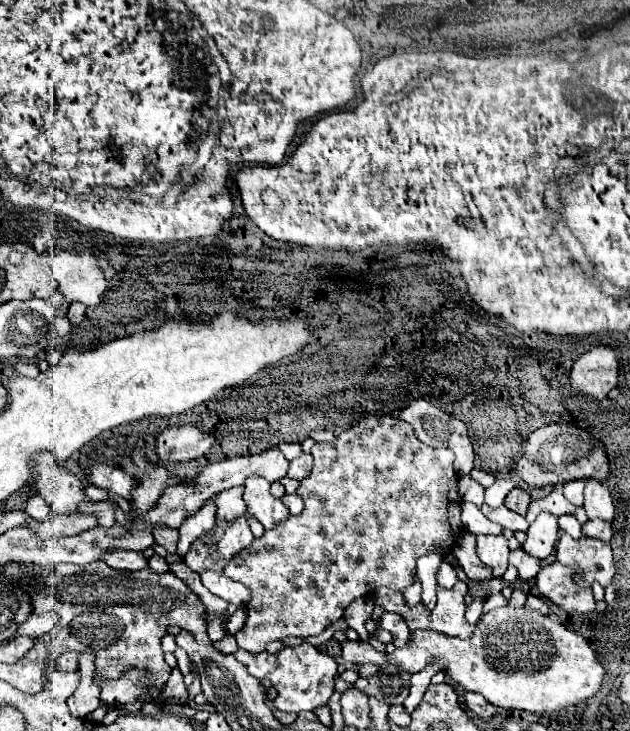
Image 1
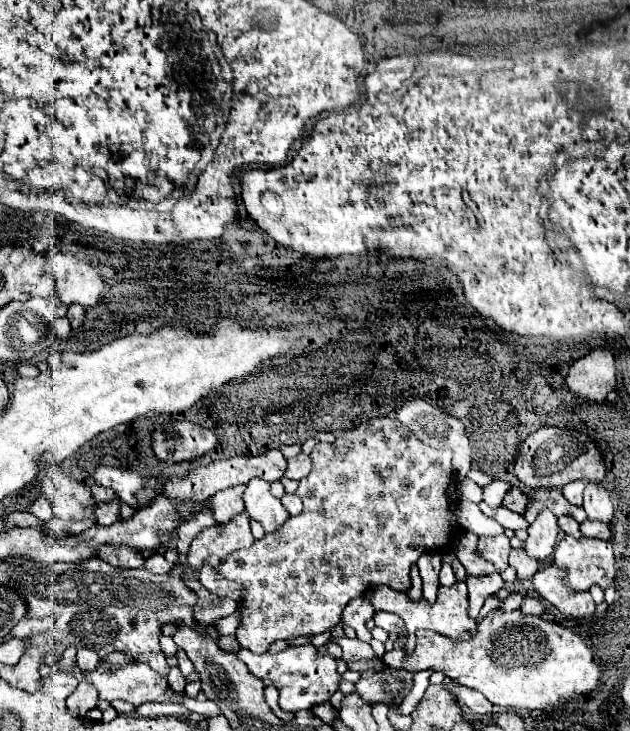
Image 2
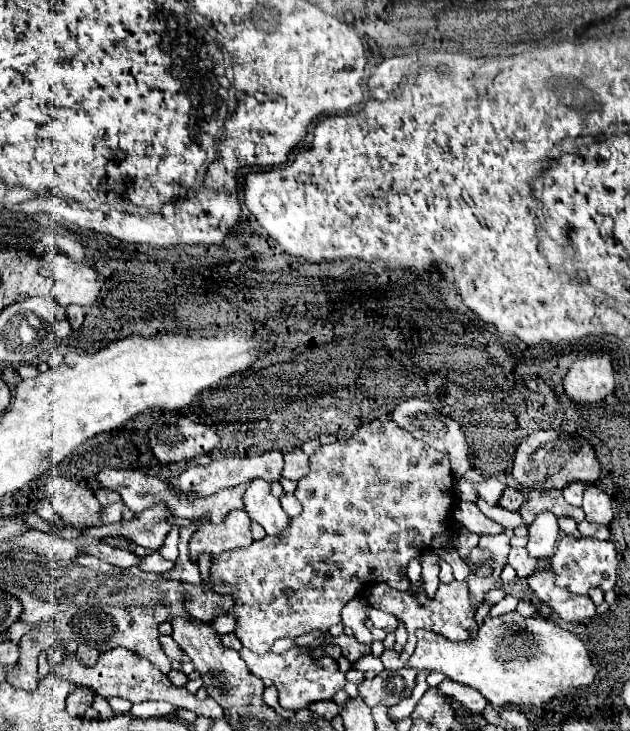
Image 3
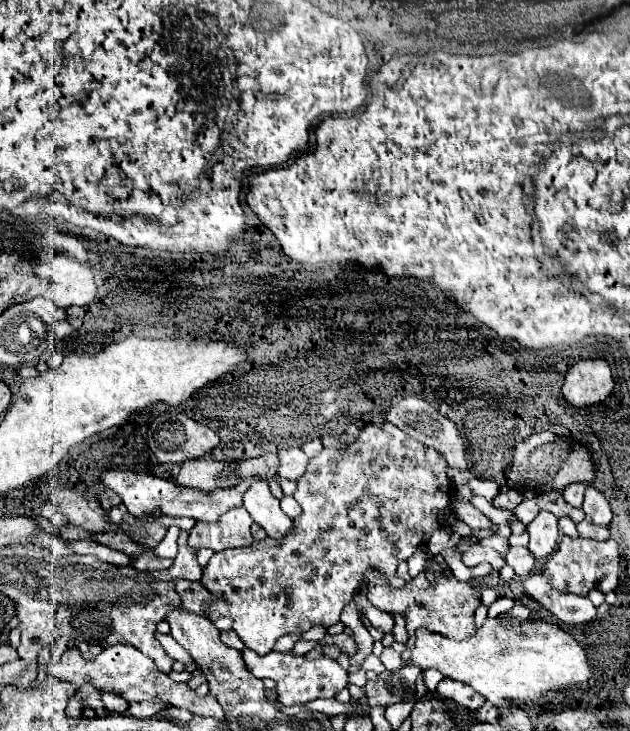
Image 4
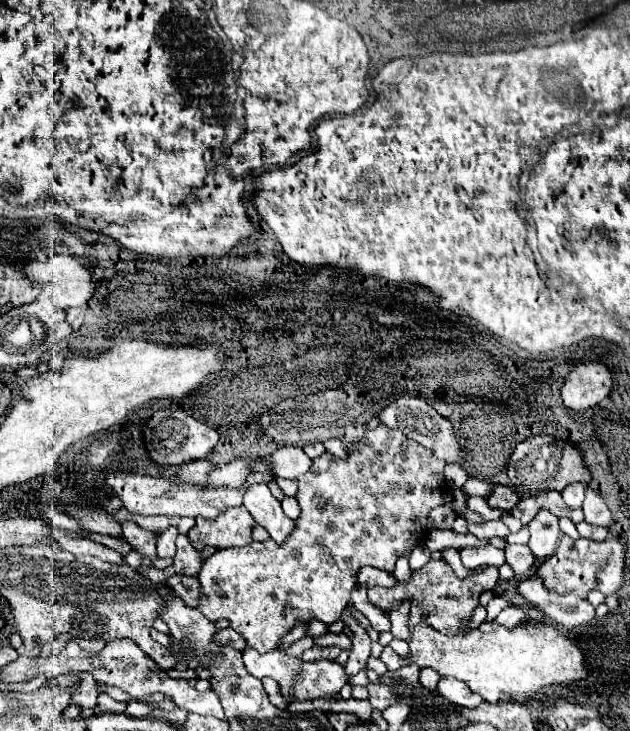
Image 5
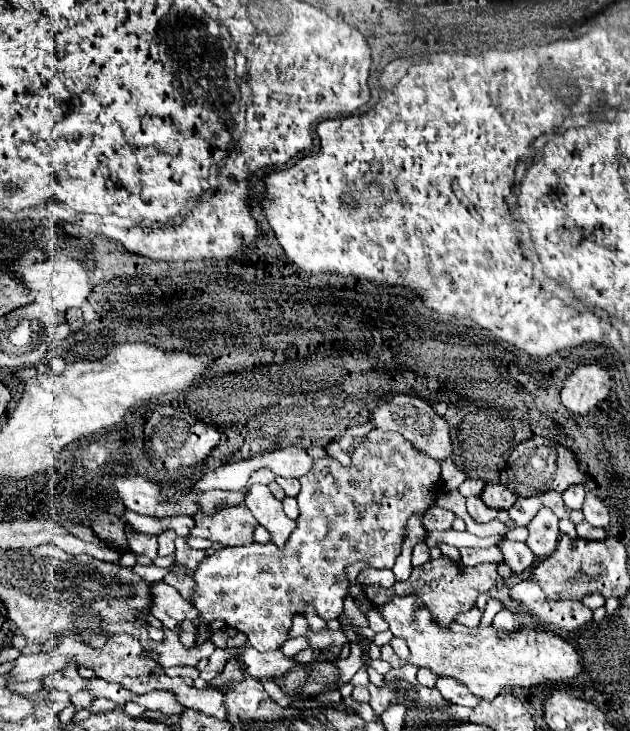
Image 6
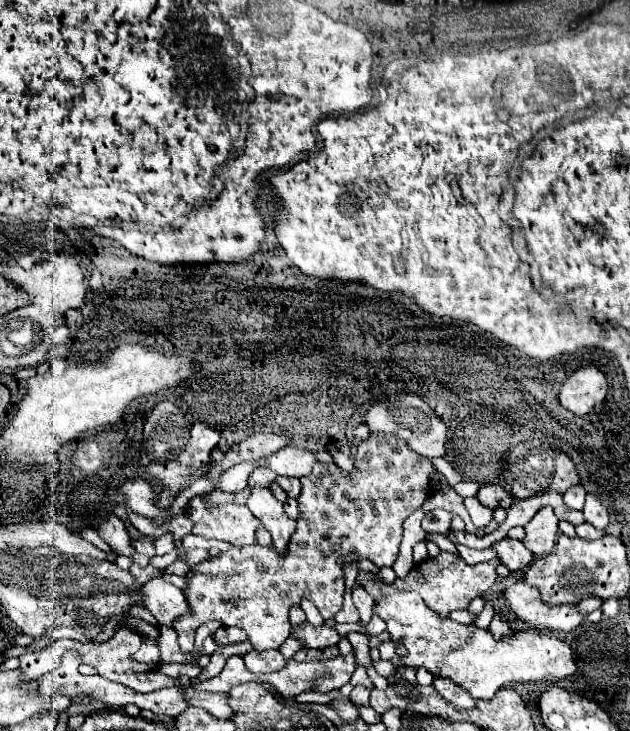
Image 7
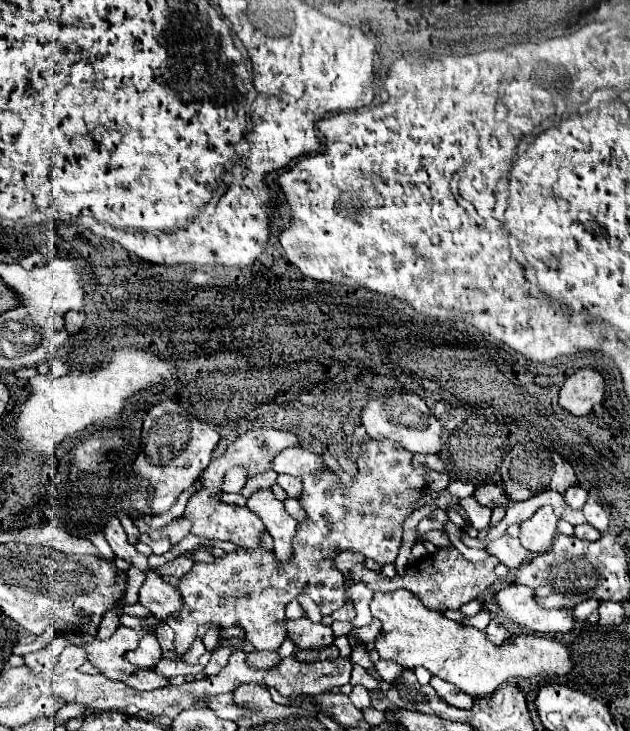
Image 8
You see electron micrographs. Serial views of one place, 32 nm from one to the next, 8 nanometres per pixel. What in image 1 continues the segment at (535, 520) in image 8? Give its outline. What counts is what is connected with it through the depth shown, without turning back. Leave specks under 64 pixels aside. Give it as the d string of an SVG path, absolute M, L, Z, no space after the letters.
M540 512L526 534L528 534L528 538L526 538L522 548L530 556L534 556L538 560L546 560L554 552L556 542L558 542L556 516L552 516L550 512Z

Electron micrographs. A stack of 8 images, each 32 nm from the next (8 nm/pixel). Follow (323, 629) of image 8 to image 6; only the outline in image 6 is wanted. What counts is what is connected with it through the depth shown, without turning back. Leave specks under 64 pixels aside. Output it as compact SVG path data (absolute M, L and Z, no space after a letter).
M308 628L306 638L308 638L310 646L318 648L318 650L324 650L328 646L342 646L342 644L348 642L348 638L344 636L344 632L340 632L340 630L328 630L328 628L324 628L320 632L314 632L312 628Z

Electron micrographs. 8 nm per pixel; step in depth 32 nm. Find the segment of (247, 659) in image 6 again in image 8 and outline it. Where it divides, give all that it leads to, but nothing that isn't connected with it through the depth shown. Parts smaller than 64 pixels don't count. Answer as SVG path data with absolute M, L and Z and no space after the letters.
M252 652L248 654L248 662L254 664L254 668L272 668L272 664L278 664L280 656L276 652Z

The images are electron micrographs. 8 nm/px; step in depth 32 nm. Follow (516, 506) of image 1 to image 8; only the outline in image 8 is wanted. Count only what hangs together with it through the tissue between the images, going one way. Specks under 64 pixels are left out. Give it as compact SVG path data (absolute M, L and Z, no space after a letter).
M486 484L486 486L478 486L474 490L474 498L482 504L482 506L488 506L488 508L494 508L494 506L500 506L500 504L508 504L508 498L504 496L504 488L502 486L496 486L496 484Z

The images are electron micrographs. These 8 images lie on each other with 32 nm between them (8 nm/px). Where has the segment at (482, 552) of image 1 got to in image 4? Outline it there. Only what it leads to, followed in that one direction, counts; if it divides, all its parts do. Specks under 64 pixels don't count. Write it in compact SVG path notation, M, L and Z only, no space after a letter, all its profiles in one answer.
M502 536L484 538L480 544L482 544L482 546L490 546L490 548L494 548L494 550L498 550L500 554L506 554L506 552L508 552L508 538L502 538Z

